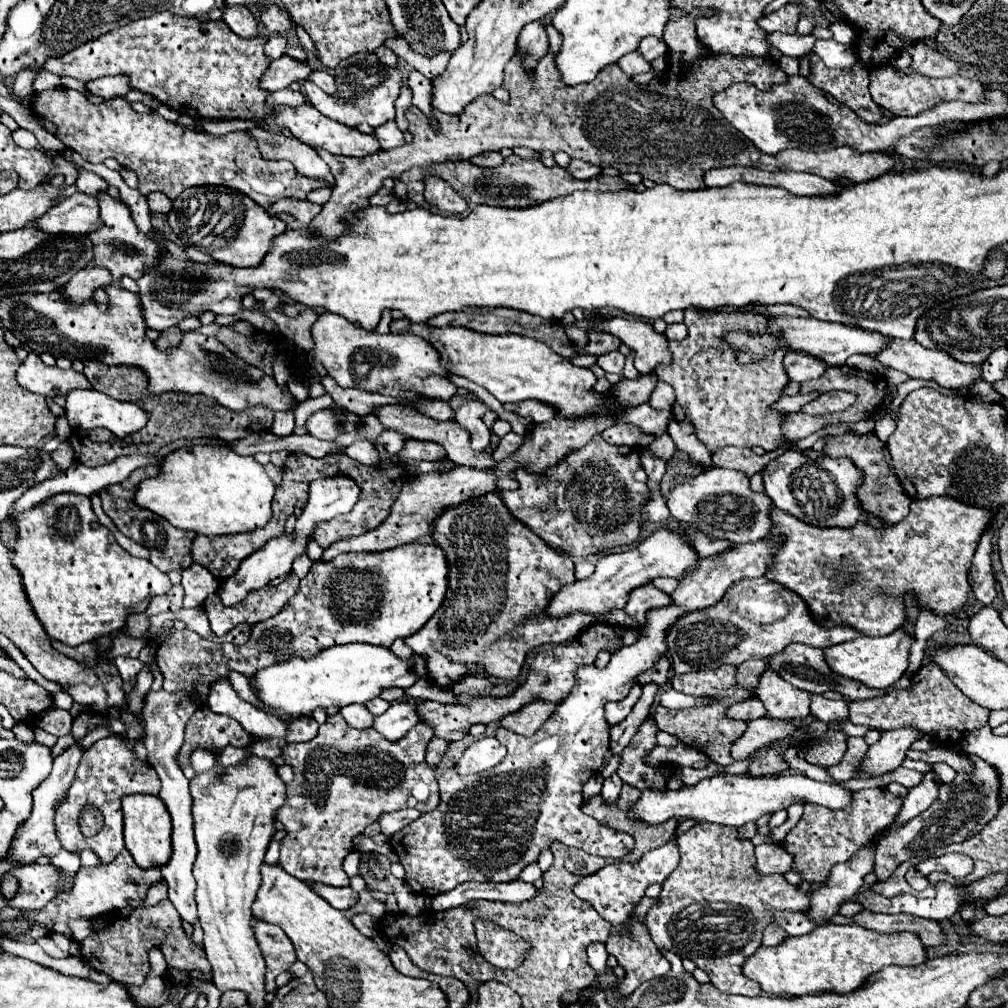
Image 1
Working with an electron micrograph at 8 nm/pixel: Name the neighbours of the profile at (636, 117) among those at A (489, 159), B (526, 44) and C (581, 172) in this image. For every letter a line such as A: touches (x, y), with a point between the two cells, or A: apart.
A: touches (483, 151)
B: touches (540, 57)
C: touches (587, 162)

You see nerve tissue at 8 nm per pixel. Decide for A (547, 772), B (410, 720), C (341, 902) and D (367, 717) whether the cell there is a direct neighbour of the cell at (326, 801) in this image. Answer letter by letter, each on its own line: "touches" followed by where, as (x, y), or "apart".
A: touches (438, 794)
B: touches (396, 739)
C: touches (329, 885)
D: touches (352, 725)

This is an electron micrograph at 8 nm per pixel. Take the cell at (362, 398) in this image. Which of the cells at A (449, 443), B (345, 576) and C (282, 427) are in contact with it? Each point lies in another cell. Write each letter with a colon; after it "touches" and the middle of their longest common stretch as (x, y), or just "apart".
A: touches (388, 404)
B: apart
C: apart

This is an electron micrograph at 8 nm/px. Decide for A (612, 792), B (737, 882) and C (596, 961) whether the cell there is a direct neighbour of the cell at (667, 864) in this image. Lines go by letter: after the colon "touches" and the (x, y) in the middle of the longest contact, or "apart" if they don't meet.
A: apart
B: touches (678, 860)
C: touches (606, 949)

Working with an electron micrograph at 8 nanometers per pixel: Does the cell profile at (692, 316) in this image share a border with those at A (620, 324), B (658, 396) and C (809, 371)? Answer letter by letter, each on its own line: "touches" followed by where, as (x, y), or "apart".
A: touches (670, 359)
B: touches (672, 391)
C: touches (785, 366)

